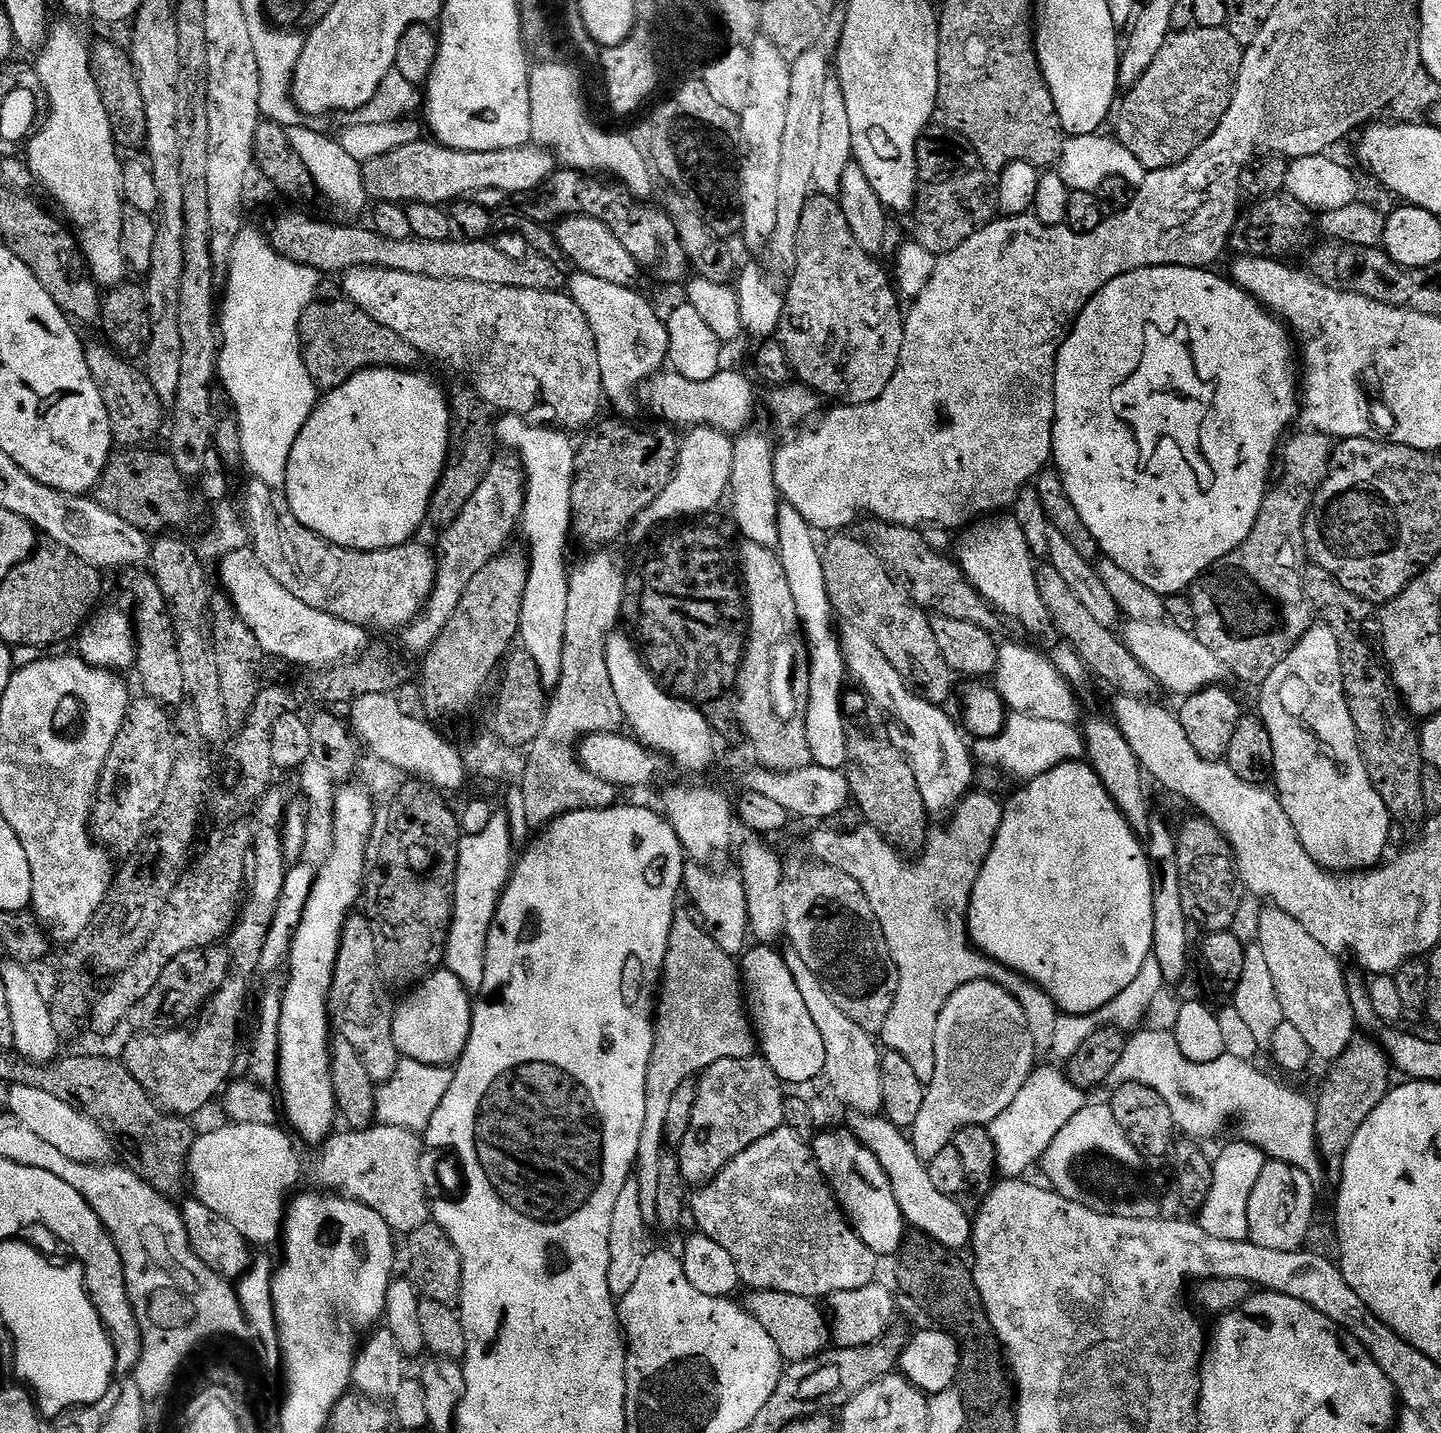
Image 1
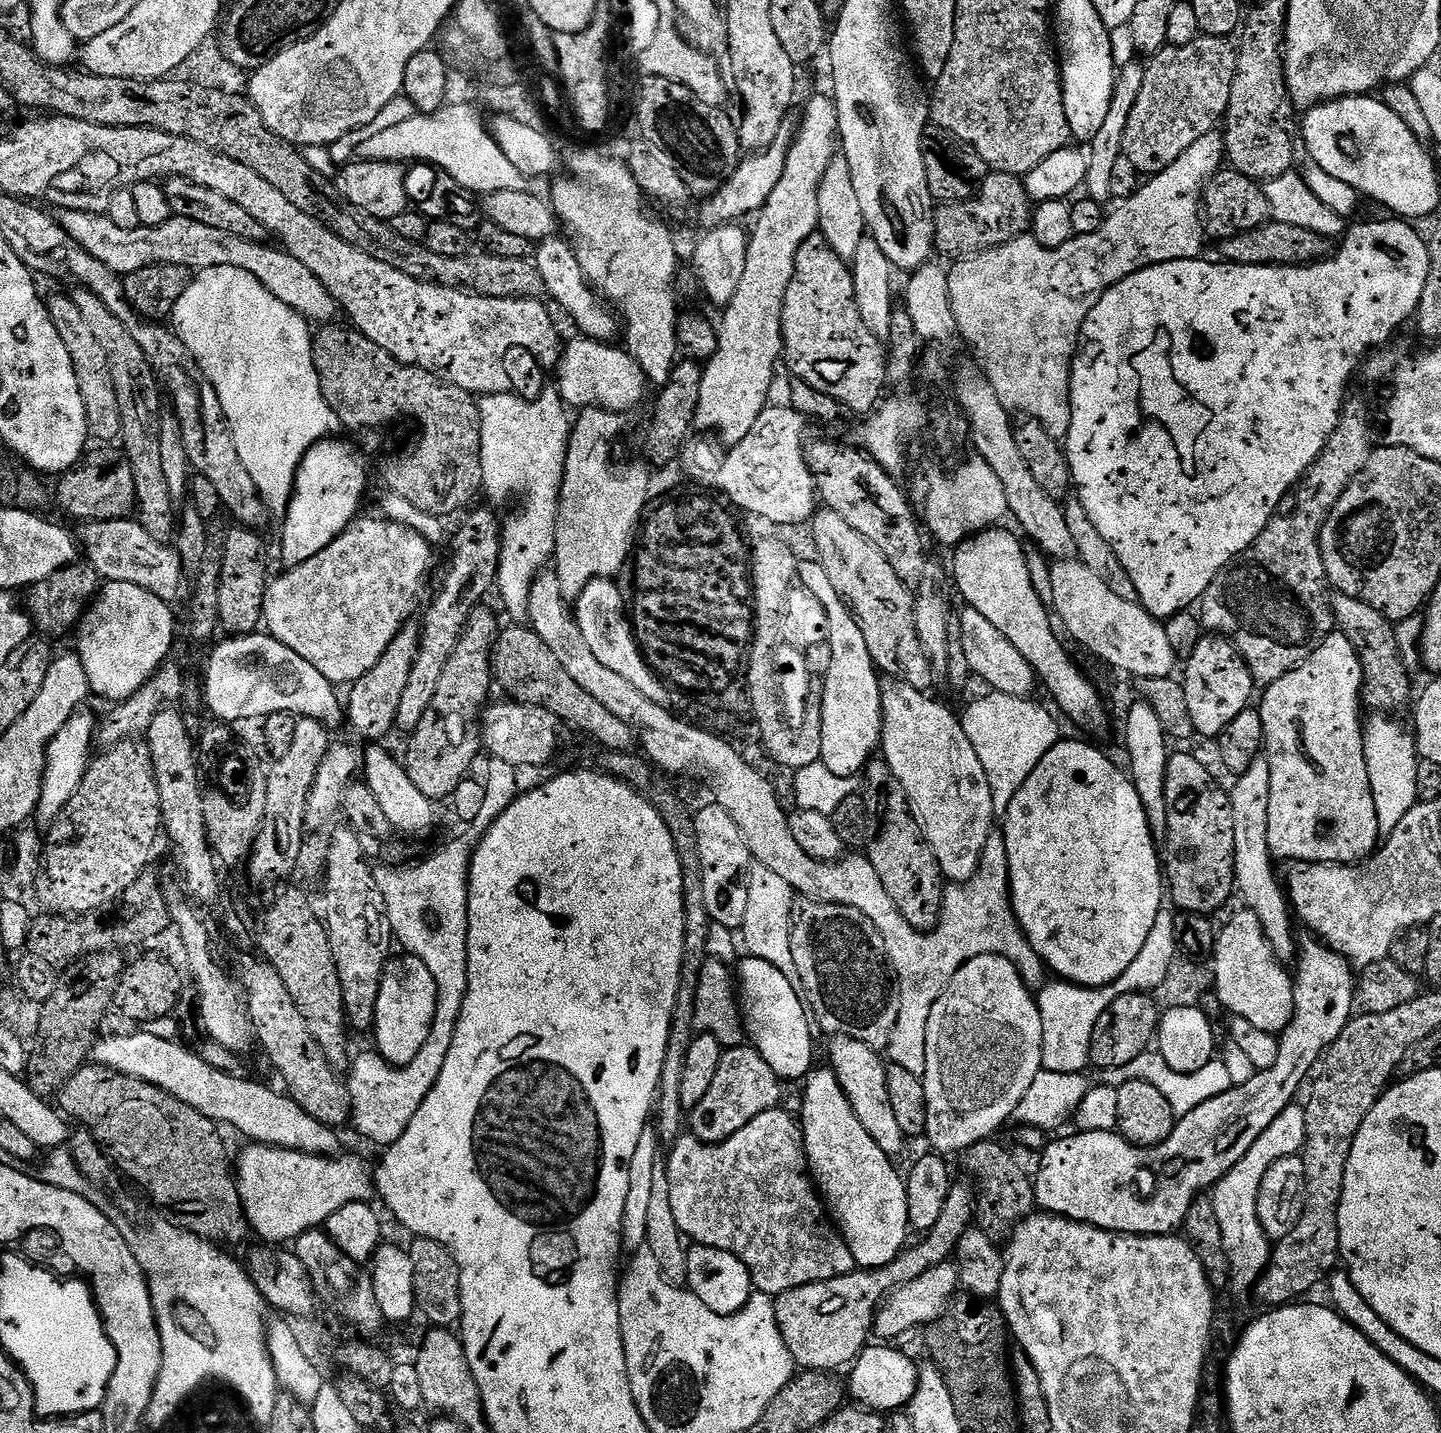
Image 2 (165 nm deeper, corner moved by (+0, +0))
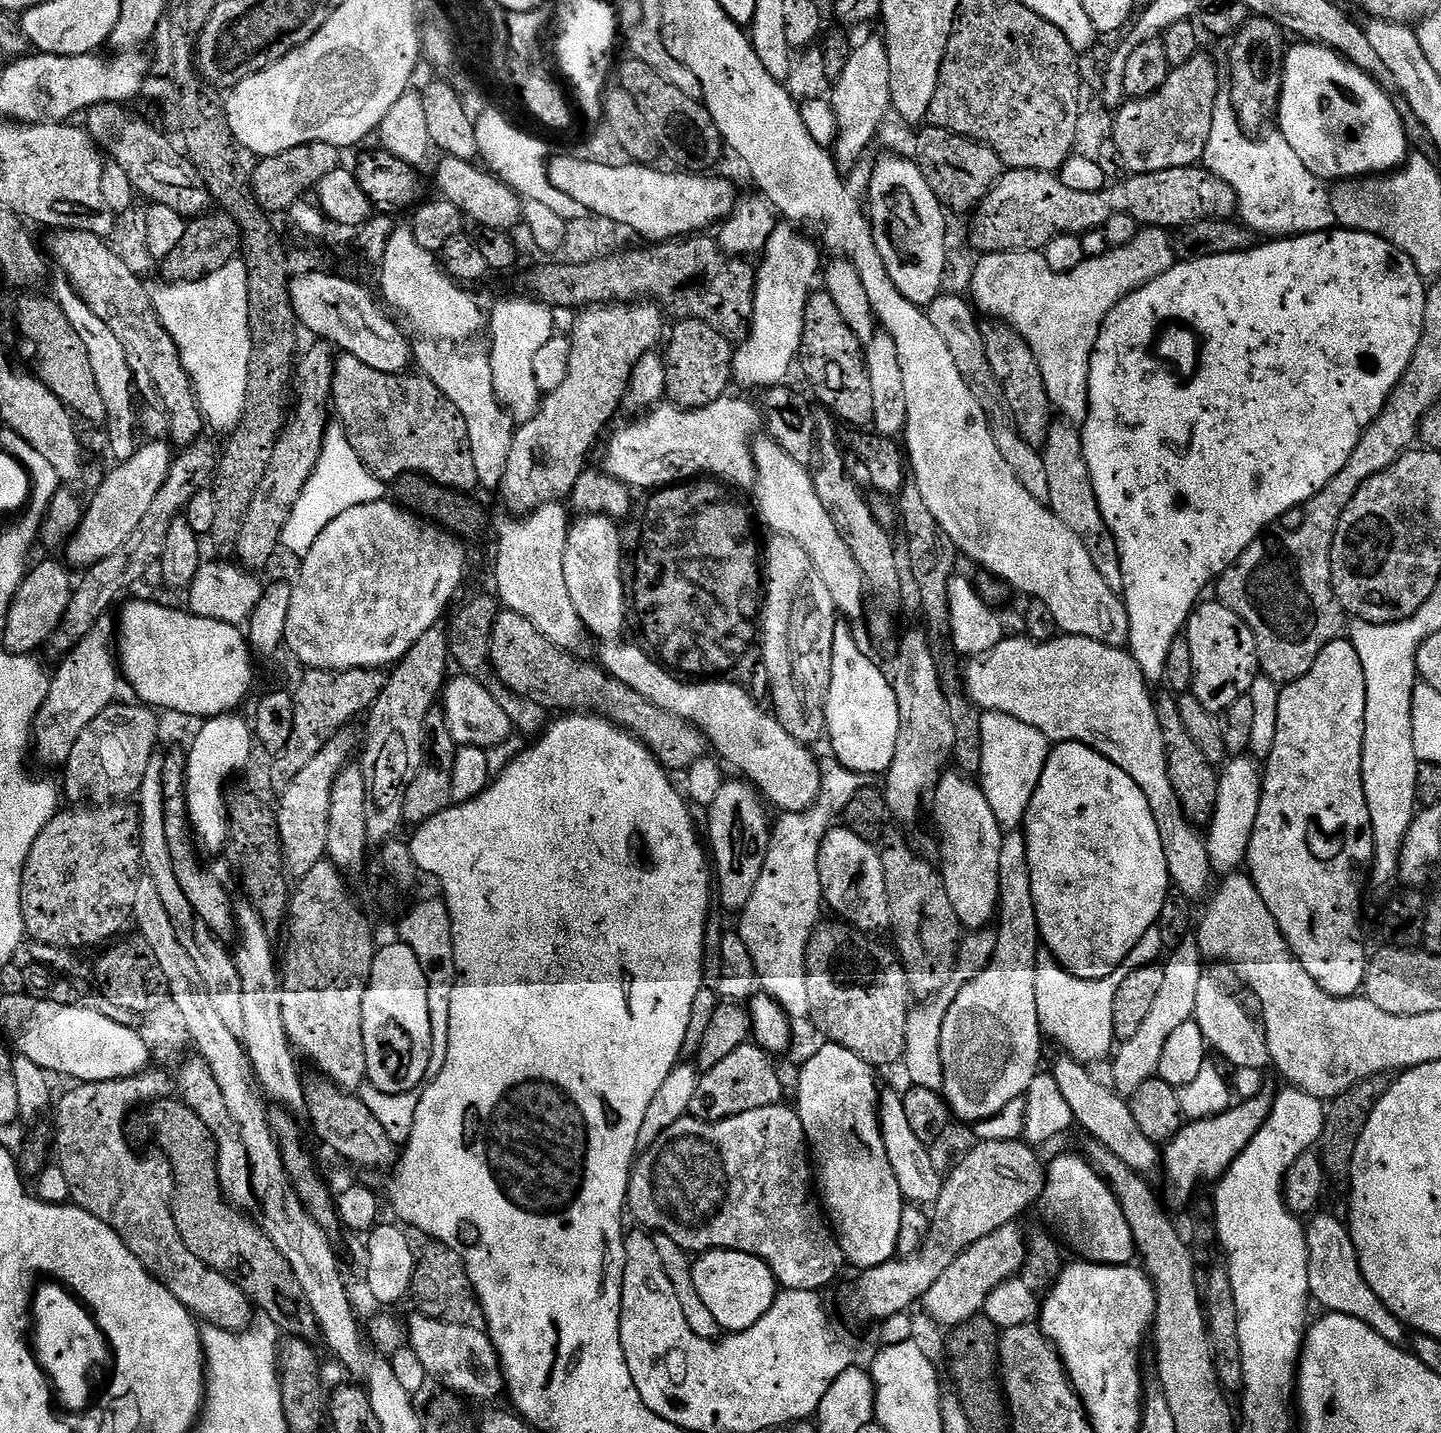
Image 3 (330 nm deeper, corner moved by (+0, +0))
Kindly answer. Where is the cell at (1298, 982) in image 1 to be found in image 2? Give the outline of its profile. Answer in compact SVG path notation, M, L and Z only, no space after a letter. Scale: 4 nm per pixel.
M1260 755L1254 760L1250 770L1246 770L1240 776L1235 777L1234 783L1231 785L1230 795L1232 805L1234 806L1234 866L1238 892L1244 895L1247 907L1254 914L1258 914L1258 918L1264 927L1266 938L1270 942L1270 946L1274 950L1274 954L1281 962L1288 962L1297 955L1298 940L1292 937L1292 920L1294 924L1294 916L1290 911L1290 901L1286 895L1285 889L1276 881L1276 872L1272 869L1274 865L1274 857L1272 851L1268 848L1268 827L1270 826L1270 762L1267 755Z

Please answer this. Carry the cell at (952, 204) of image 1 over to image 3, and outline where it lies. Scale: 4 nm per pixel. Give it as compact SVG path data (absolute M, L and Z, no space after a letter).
M1203 166L1158 170L1157 172L1138 172L1127 178L1109 183L1101 192L1070 190L1061 182L1059 175L1042 170L1013 168L1005 171L999 182L984 195L976 205L972 216L972 229L968 240L977 248L977 253L989 252L1040 252L1055 236L1074 236L1085 232L1103 229L1114 214L1126 214L1136 220L1137 225L1149 228L1175 230L1185 224L1203 220L1227 220L1237 215L1234 190L1222 178Z

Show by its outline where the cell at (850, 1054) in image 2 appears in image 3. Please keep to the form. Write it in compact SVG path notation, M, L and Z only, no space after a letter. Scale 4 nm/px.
M881 1091L880 1094L880 1133L886 1146L886 1158L890 1158L890 1170L894 1170L894 1178L898 1178L898 1190L905 1201L912 1206L935 1205L938 1194L944 1185L942 1172L936 1169L932 1161L929 1145L924 1144L910 1130L910 1122L906 1118L906 1106L901 1093Z

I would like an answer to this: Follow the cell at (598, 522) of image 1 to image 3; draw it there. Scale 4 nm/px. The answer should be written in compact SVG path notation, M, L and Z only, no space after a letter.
M681 320L673 323L672 337L668 340L668 352L663 353L666 370L667 399L678 408L705 408L718 402L733 383L733 341L727 340L718 330L706 326L706 322Z

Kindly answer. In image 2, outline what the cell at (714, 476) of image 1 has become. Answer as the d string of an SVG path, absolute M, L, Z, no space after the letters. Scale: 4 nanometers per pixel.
M816 92L805 101L804 106L806 108L802 110L800 130L795 142L788 150L782 178L778 178L778 186L774 186L774 194L770 194L770 198L755 217L756 225L750 228L746 250L746 270L742 274L742 282L738 282L737 293L723 309L724 317L720 322L718 320L717 349L702 368L702 386L695 427L697 429L713 428L714 431L720 432L719 439L728 446L742 442L742 438L746 438L746 434L754 430L754 422L758 422L758 418L764 413L769 403L768 391L772 388L776 359L779 361L782 356L780 315L784 309L786 290L788 283L792 281L796 255L802 242L806 238L817 235L819 187L822 186L823 175L826 174L830 162L838 154L840 146L840 123L835 101L827 93L824 95Z

